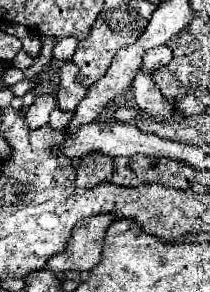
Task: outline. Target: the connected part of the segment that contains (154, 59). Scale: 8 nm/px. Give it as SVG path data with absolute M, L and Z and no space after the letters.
M162 45L162 47L154 47L154 49L146 51L146 55L142 59L142 65L146 69L150 69L150 71L156 71L158 67L168 65L170 61L172 61L172 49L166 47L166 45Z

